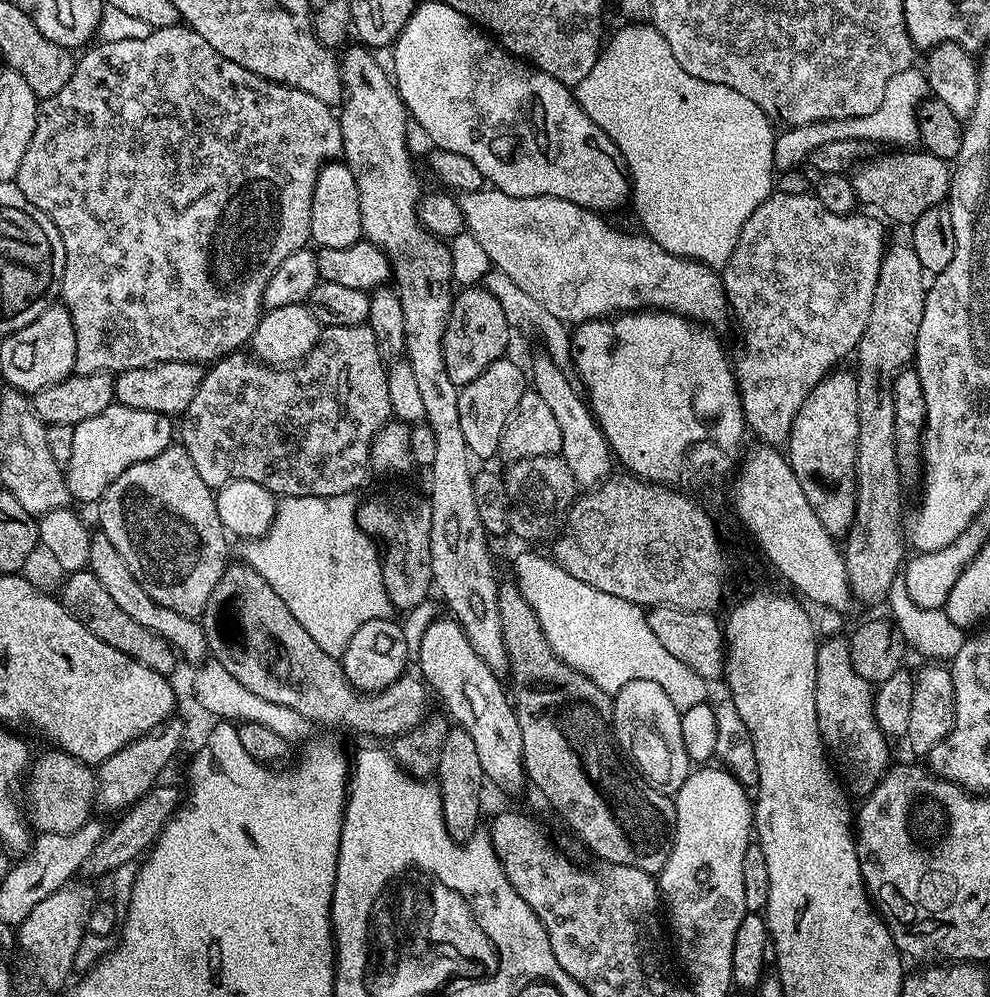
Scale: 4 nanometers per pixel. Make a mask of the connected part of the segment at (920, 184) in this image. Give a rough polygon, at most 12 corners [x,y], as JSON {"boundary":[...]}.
{"boundary":[[923,150],[865,159],[861,205],[911,226],[945,203],[949,161]]}

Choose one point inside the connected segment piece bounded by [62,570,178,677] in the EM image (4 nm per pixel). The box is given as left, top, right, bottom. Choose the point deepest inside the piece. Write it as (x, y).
(84, 596)

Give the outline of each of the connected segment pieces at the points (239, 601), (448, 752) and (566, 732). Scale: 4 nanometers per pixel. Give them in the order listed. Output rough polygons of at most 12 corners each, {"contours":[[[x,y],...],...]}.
{"contours":[[[246,562],[202,617],[209,653],[309,725],[405,736],[419,675],[362,692]],[[459,726],[440,747],[443,820],[460,843],[477,833],[484,771]],[[498,602],[524,770],[604,862],[659,873],[673,797],[626,763],[613,697]]]}

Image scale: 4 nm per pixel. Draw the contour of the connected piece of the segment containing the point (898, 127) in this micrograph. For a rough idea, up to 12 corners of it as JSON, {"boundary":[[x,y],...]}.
{"boundary":[[913,66],[886,82],[882,106],[810,122],[818,147],[839,140],[912,146],[929,92]]}

